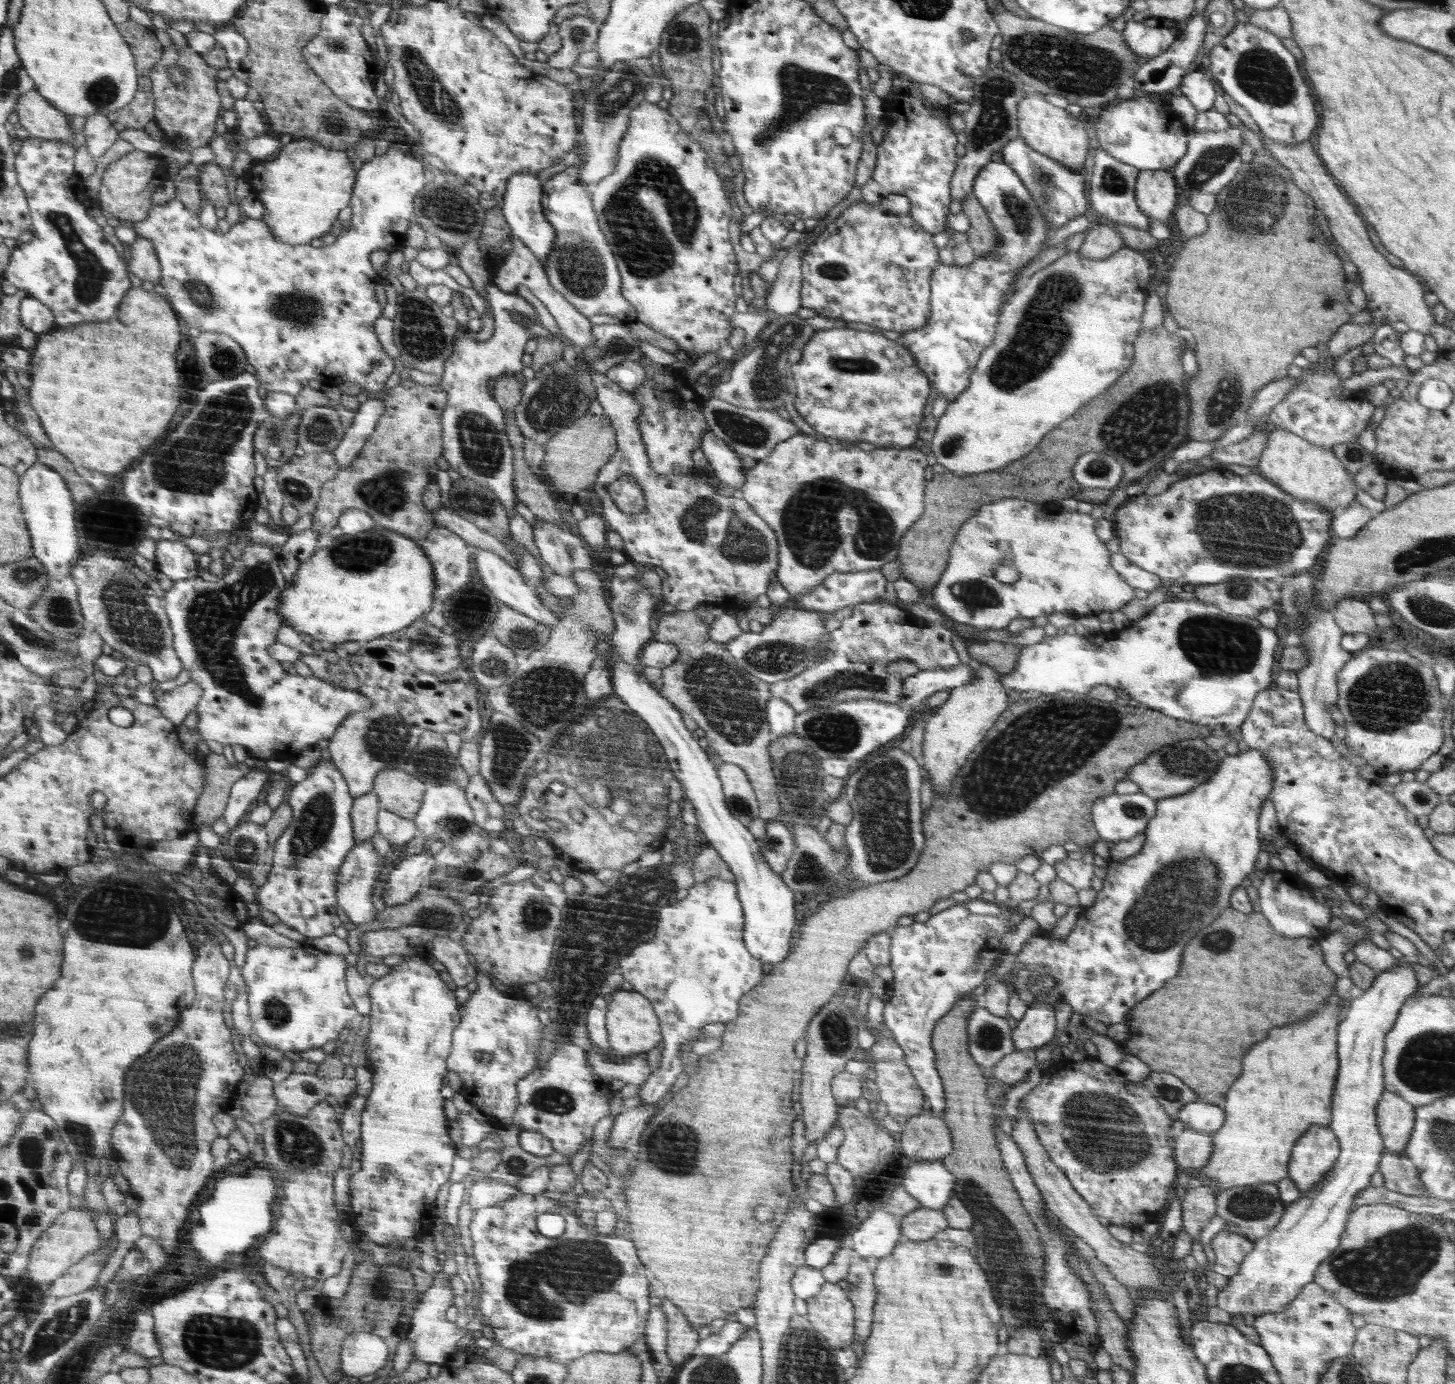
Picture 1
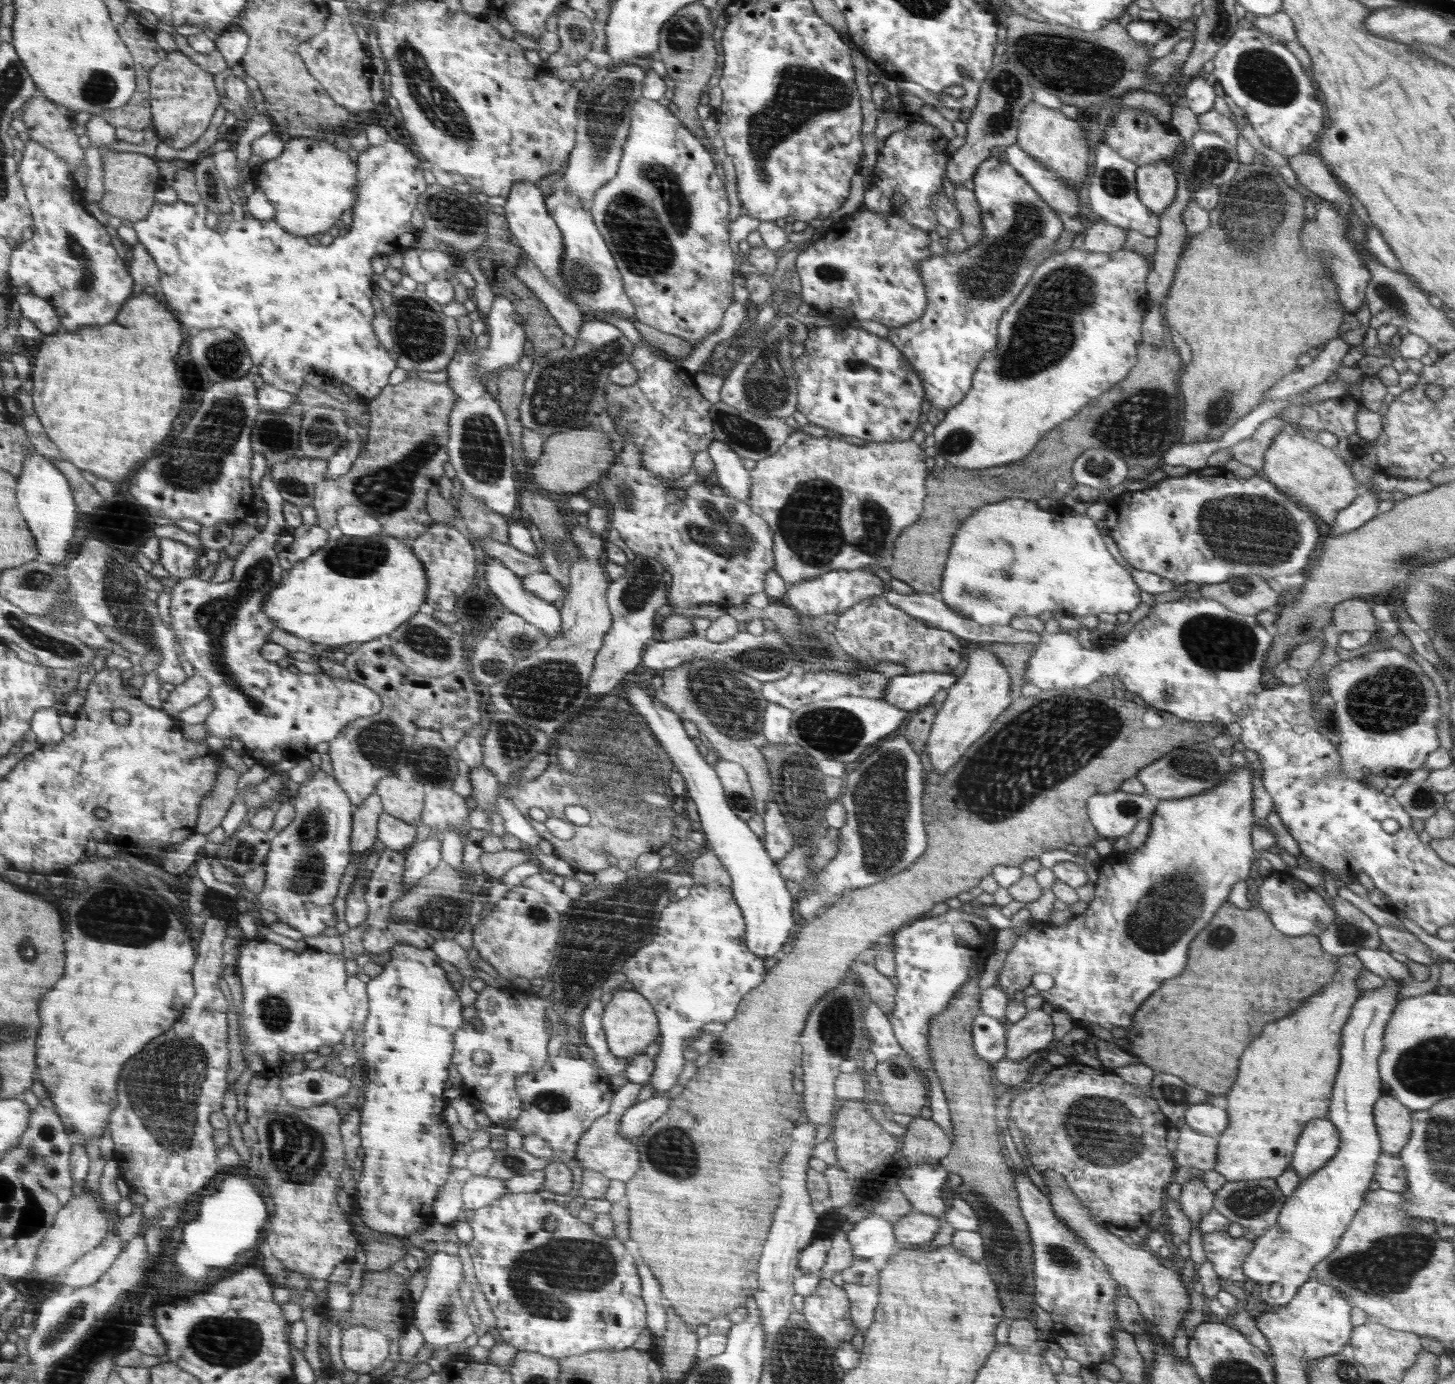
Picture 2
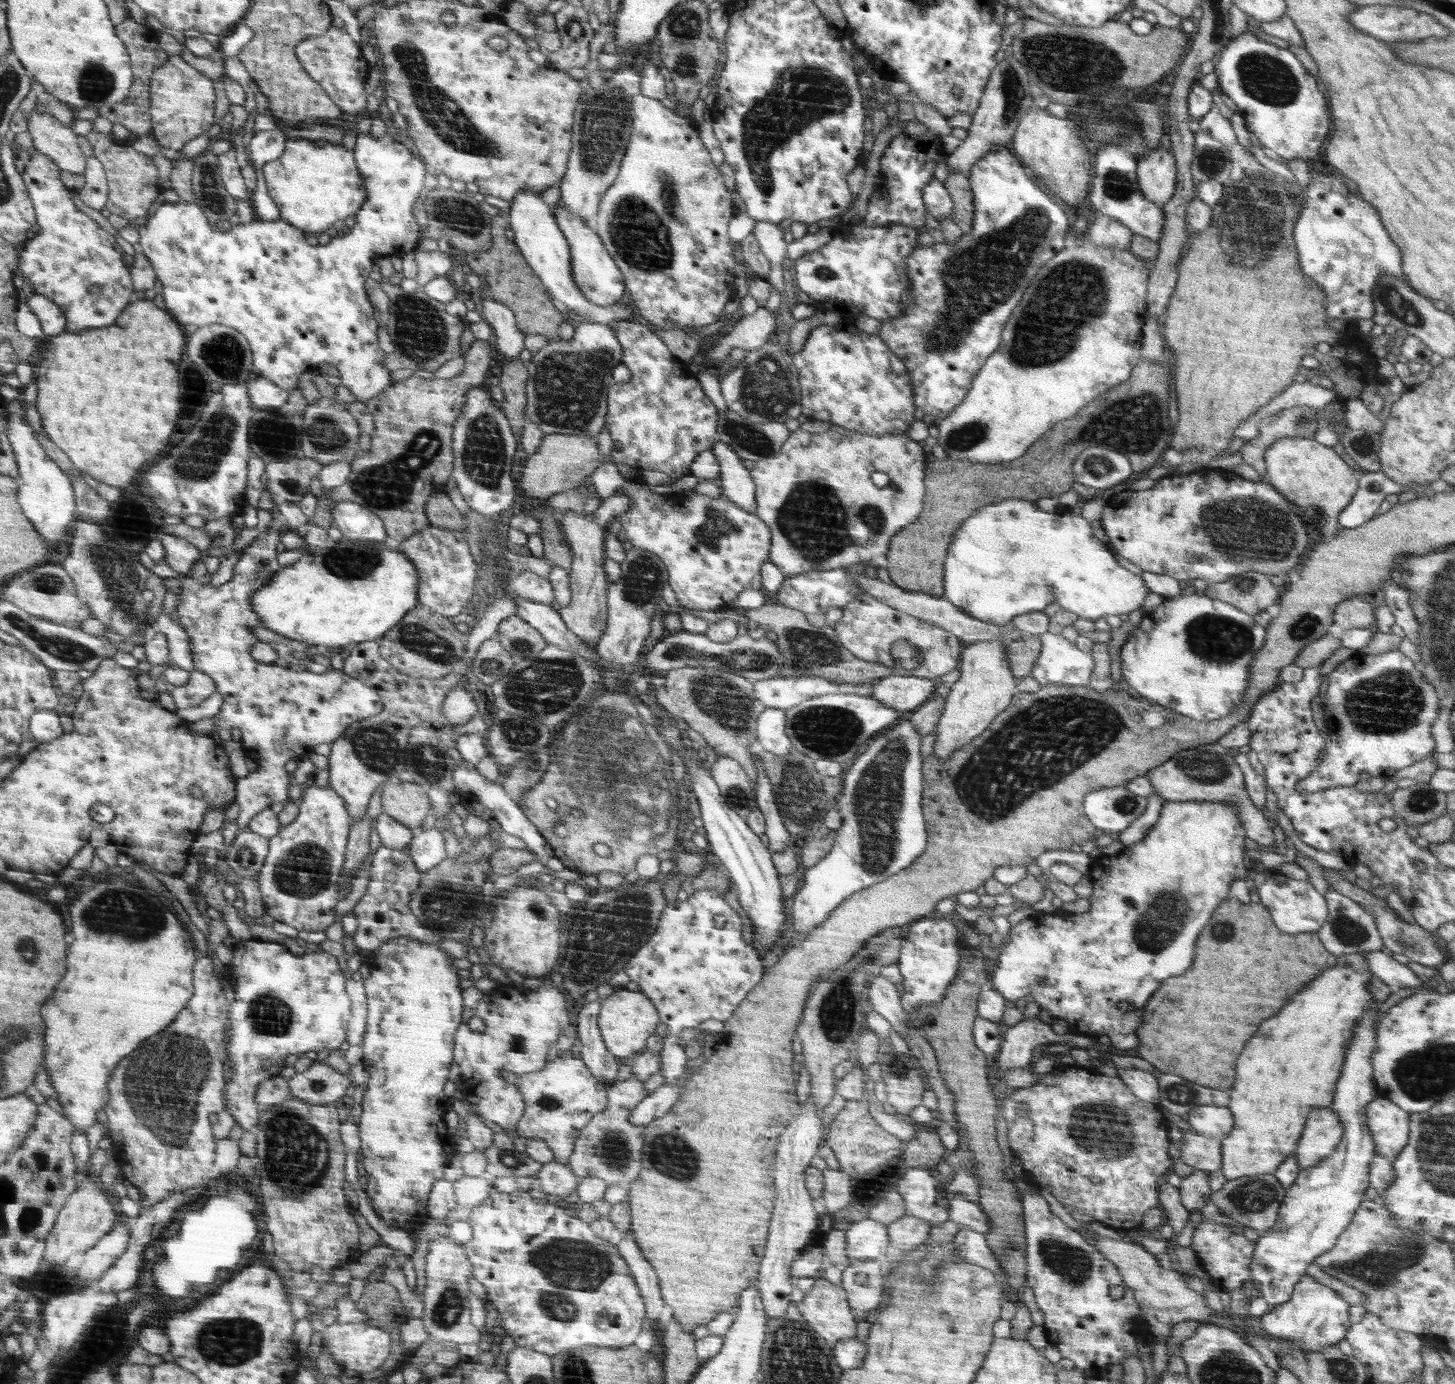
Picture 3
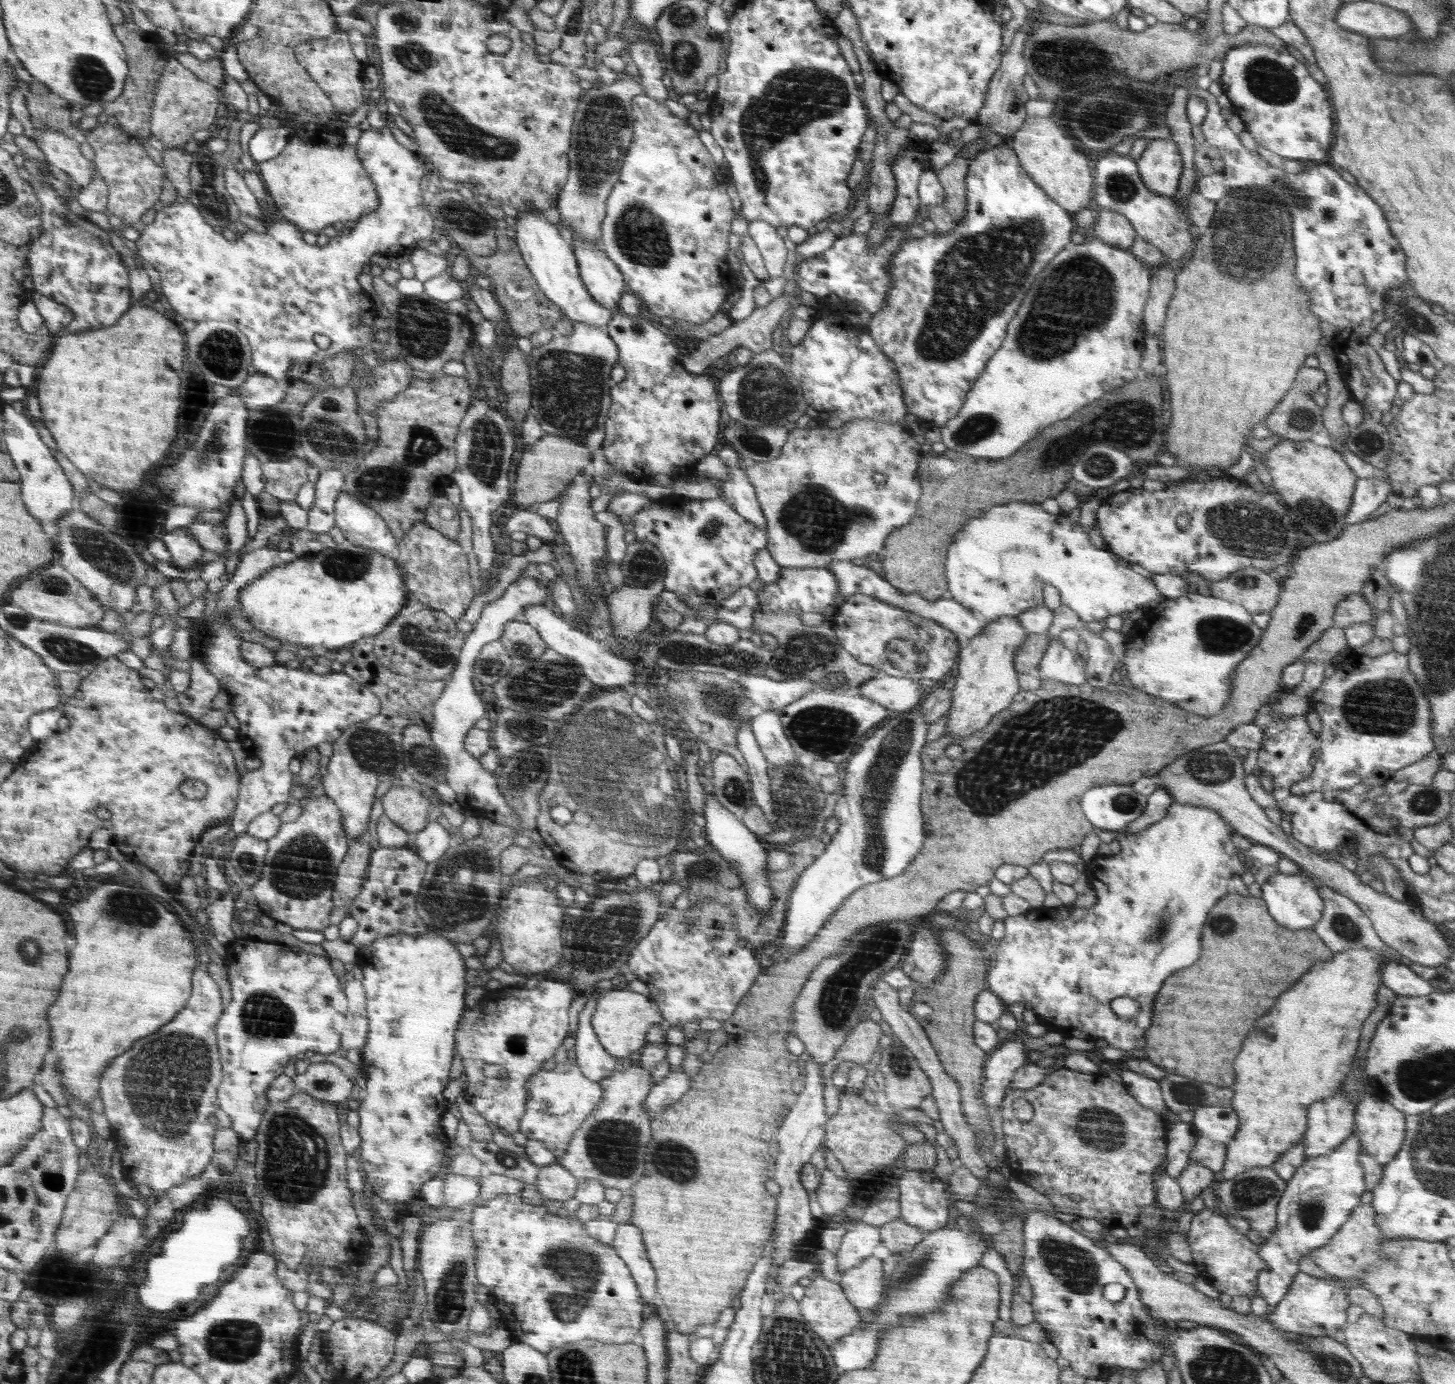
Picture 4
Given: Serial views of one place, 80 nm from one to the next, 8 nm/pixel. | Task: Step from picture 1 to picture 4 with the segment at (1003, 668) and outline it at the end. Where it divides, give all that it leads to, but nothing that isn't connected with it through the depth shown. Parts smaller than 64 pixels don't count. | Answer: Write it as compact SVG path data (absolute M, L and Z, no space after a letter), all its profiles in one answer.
M1027 633L1024 644L1016 652L1014 664L1016 671L1019 674L1033 673L1040 666L1040 662L1050 648L1050 644L1052 644L1052 637L1048 633Z

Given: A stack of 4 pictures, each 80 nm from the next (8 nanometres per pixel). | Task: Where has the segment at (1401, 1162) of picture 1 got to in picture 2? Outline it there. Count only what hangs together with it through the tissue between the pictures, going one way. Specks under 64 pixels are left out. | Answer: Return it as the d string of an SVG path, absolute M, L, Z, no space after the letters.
M1381 1152L1375 1168L1374 1178L1380 1184L1380 1189L1400 1193L1407 1188L1405 1168L1398 1155Z

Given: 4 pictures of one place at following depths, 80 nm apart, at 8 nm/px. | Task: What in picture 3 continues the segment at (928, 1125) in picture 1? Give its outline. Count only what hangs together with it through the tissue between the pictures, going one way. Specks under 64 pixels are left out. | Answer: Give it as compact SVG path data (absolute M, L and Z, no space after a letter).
M915 1128L916 1136L905 1144L904 1162L909 1168L934 1168L946 1158L945 1146L937 1131Z

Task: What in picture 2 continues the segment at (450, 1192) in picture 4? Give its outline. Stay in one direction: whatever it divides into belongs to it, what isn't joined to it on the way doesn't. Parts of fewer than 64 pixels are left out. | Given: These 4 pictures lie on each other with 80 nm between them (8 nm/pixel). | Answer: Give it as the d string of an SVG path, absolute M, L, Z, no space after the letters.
M472 1175L463 1184L462 1192L464 1206L474 1211L504 1196L507 1193L507 1188L498 1178Z

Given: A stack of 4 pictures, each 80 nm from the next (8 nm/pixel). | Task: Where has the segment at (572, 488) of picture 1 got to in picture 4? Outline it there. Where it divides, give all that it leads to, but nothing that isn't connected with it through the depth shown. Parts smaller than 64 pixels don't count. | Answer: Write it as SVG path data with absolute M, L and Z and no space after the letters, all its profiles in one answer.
M544 435L535 443L526 444L517 469L517 483L512 491L512 506L519 510L528 509L534 502L548 502L563 494L575 476L583 474L585 468L590 466L592 459L591 450L585 444L568 437Z

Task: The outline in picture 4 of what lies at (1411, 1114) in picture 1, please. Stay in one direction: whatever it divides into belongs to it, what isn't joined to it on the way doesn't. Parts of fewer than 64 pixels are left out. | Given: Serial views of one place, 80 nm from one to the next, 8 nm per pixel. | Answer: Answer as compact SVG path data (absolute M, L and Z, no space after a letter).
M1376 1096L1363 1097L1355 1108L1355 1130L1361 1148L1384 1166L1392 1162L1405 1139L1405 1114Z

